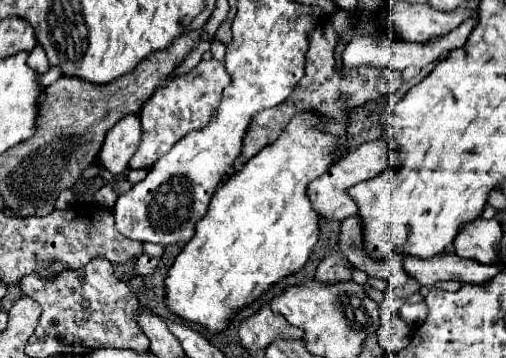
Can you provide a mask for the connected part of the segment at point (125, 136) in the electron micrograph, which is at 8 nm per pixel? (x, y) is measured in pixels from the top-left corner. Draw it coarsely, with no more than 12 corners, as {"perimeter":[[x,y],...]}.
{"perimeter":[[139,115],[105,137],[97,161],[113,175],[129,167],[141,139]]}

